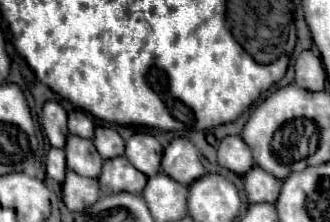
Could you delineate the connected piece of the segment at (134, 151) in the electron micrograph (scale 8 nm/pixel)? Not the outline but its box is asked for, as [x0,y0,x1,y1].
[125,133,163,177]

